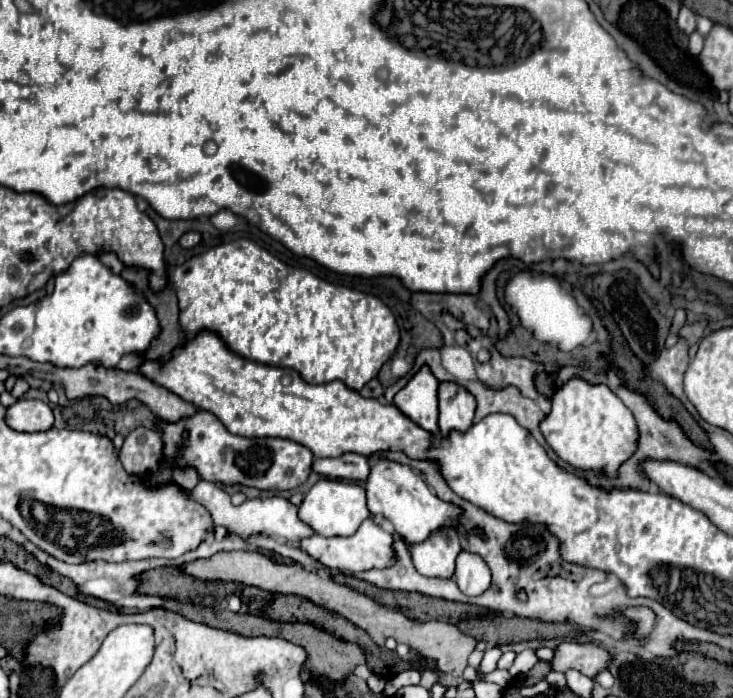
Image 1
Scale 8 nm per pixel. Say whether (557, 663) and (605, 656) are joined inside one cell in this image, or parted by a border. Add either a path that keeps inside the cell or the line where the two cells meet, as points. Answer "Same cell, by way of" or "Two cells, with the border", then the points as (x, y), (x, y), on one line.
Same cell, by way of (592, 650)

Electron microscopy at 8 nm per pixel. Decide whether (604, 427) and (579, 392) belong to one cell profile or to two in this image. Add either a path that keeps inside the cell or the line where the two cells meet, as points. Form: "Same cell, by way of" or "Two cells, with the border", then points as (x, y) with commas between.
Same cell, by way of (611, 419), (598, 404)

